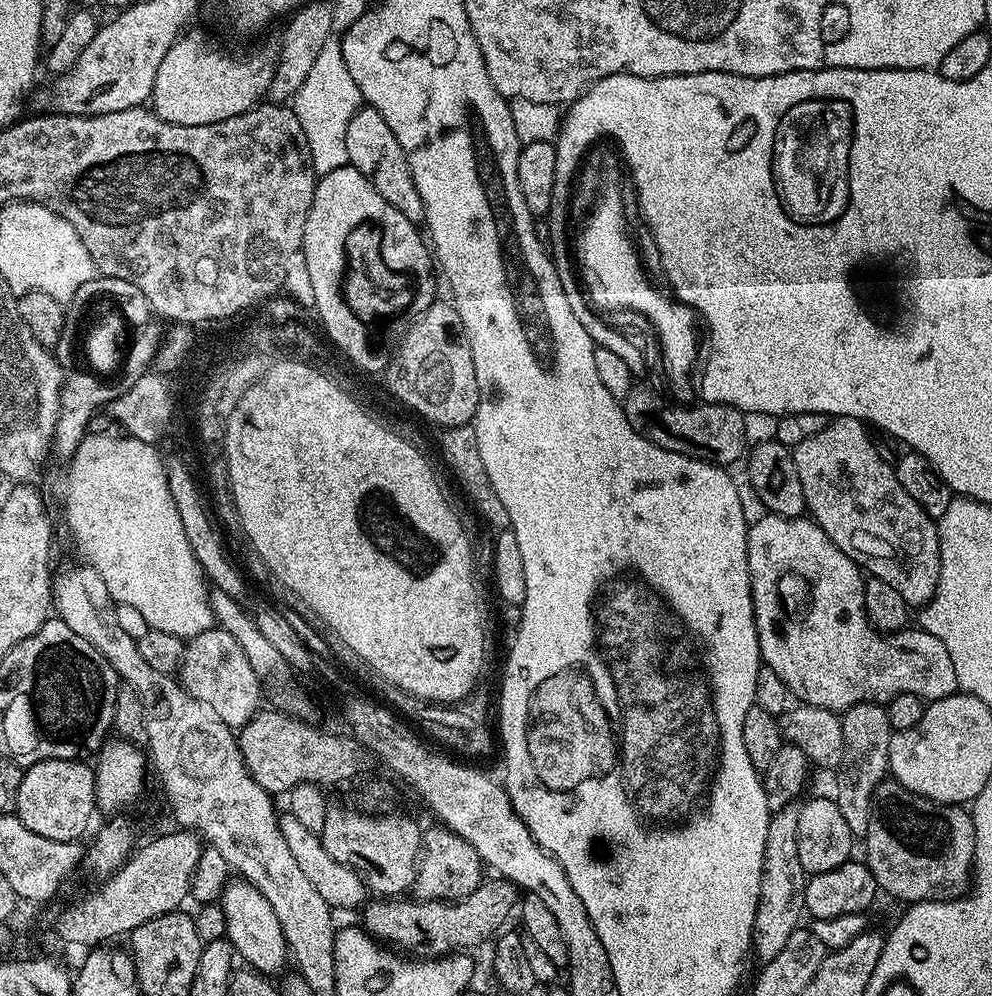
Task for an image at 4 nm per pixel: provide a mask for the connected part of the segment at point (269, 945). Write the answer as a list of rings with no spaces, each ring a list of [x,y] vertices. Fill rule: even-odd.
[[[232,878],[220,895],[218,905],[225,918],[225,935],[232,944],[233,953],[239,959],[241,956],[248,963],[245,965],[257,974],[272,978],[275,972],[283,973],[284,963],[287,965],[290,960],[288,943],[282,934],[278,914],[274,914],[274,906],[266,902],[263,894],[249,880]]]

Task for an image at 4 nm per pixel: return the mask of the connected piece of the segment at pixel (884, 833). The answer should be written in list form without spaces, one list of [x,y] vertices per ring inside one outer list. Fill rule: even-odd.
[[[885,778],[872,795],[870,830],[862,844],[868,851],[866,863],[874,874],[881,893],[889,892],[905,905],[921,904],[927,900],[956,900],[969,891],[974,879],[974,822],[971,811],[958,804],[939,804],[916,796],[898,781]]]

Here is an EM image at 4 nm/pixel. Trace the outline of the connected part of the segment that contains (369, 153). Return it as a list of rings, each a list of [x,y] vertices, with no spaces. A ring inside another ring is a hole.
[[[361,106],[354,118],[350,118],[350,126],[346,130],[346,154],[348,164],[358,169],[374,186],[374,190],[378,190],[378,194],[394,206],[394,210],[410,218],[412,224],[424,224],[422,197],[418,194],[418,186],[414,186],[414,174],[410,170],[406,150],[402,150],[402,142],[398,142],[394,130],[390,130],[386,118],[382,118],[376,108]]]

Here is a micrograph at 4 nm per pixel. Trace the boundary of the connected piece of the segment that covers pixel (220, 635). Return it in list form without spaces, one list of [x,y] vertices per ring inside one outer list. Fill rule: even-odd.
[[[219,626],[198,634],[185,647],[178,679],[191,696],[201,700],[219,720],[234,730],[250,723],[262,704],[262,685],[254,674],[254,666],[250,666],[250,658],[246,658],[242,646],[234,642],[234,634]]]

